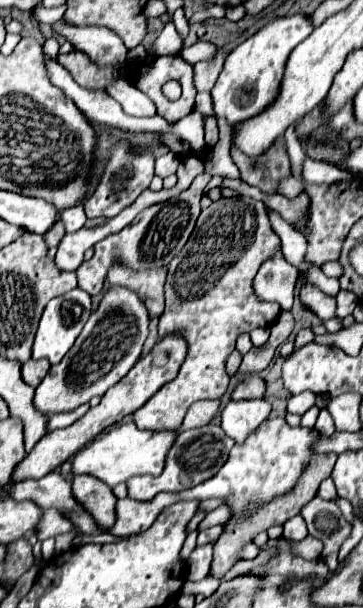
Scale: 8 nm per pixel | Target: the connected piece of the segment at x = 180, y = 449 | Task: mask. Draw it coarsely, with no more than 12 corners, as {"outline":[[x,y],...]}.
{"outline":[[221,426],[181,432],[159,476],[127,480],[149,502],[213,478],[233,444]]}

